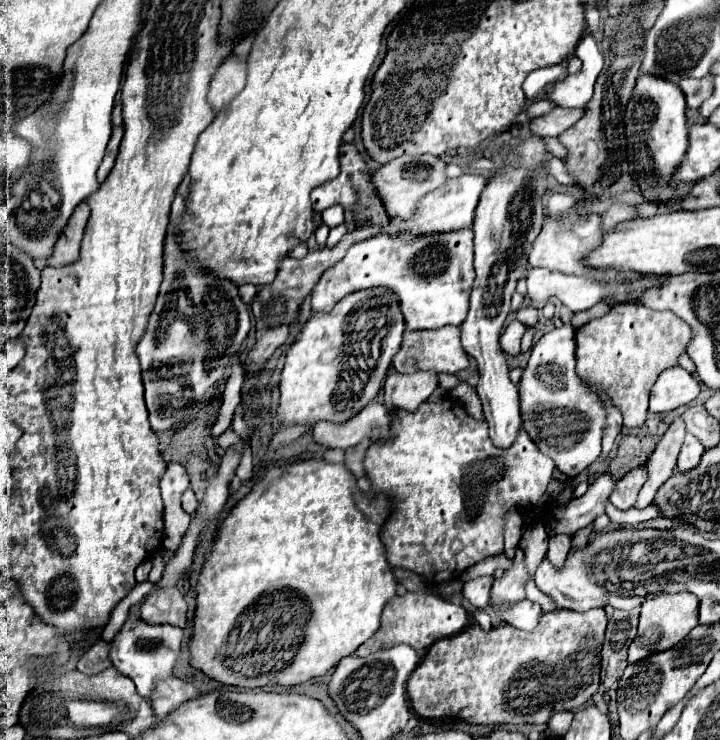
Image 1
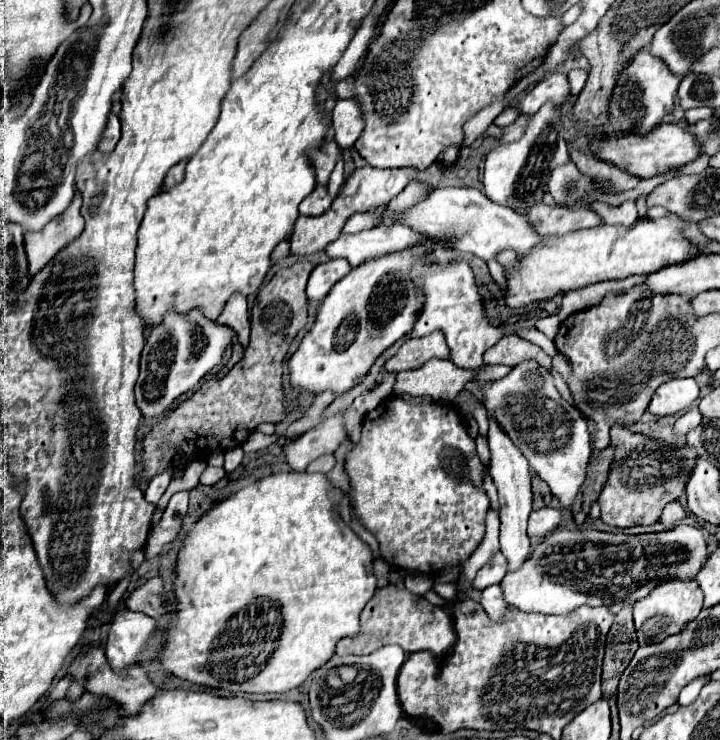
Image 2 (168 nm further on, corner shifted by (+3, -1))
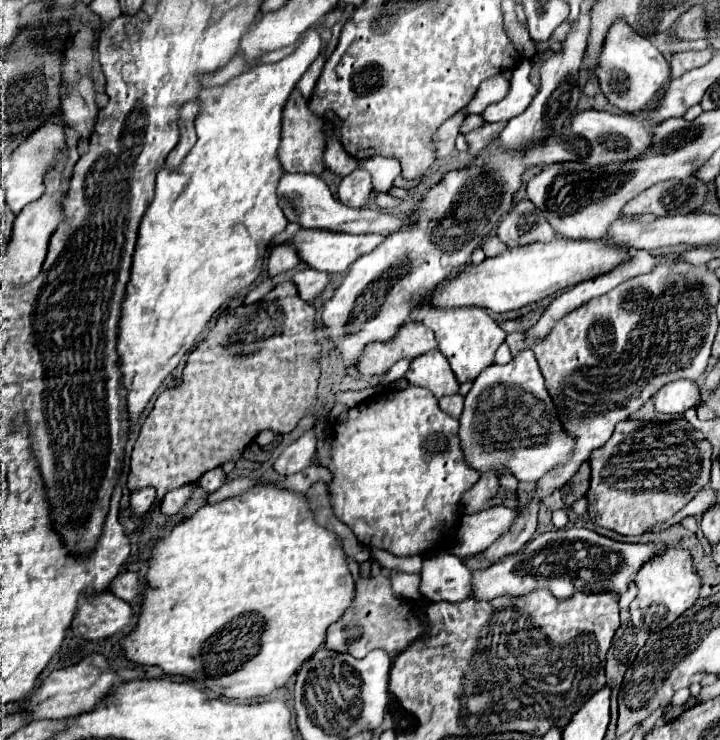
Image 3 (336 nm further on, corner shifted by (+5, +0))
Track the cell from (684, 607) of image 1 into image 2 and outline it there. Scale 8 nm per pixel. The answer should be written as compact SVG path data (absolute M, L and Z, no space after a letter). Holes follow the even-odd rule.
M667 581L659 587L655 587L645 599L641 599L633 605L633 619L635 619L639 645L659 643L675 633L681 633L689 621L695 621L695 617L701 613L701 609L703 609L703 593L695 581L689 581L689 583Z

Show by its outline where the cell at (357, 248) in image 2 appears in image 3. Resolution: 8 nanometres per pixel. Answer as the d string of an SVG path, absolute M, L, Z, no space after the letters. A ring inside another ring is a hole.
M301 228L285 244L293 246L299 254L299 260L305 262L307 266L327 274L335 274L345 272L359 258L361 246L353 238L367 238L367 236Z

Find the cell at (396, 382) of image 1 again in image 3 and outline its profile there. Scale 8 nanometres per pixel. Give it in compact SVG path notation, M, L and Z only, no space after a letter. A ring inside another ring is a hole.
M439 350L417 356L413 360L411 368L407 370L405 378L415 386L423 386L423 388L431 390L437 398L457 394L457 390L459 390L459 382L455 378L453 370L449 368L447 358Z

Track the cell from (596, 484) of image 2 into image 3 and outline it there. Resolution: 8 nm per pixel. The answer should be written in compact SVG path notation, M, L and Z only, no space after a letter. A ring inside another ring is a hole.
M583 462L581 468L573 474L573 478L567 482L567 494L563 496L565 504L571 506L575 500L583 498L587 494L587 488L589 488L589 478L591 478L591 466L589 462Z

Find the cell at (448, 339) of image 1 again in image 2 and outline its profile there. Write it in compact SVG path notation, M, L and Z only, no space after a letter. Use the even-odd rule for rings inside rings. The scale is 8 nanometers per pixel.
M433 331L427 337L419 339L405 339L397 353L387 359L385 369L389 373L399 373L405 369L419 369L423 363L429 359L449 359L449 349L447 341L441 331Z

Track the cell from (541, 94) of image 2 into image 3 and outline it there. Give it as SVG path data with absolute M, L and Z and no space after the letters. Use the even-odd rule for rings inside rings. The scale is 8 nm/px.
M523 60L515 72L513 78L509 82L509 92L503 100L499 100L497 104L491 104L483 110L481 118L485 122L501 122L501 120L509 120L517 114L521 114L533 100L533 96L537 94L537 86L531 84L529 76L527 76L527 68L531 68L529 60Z

